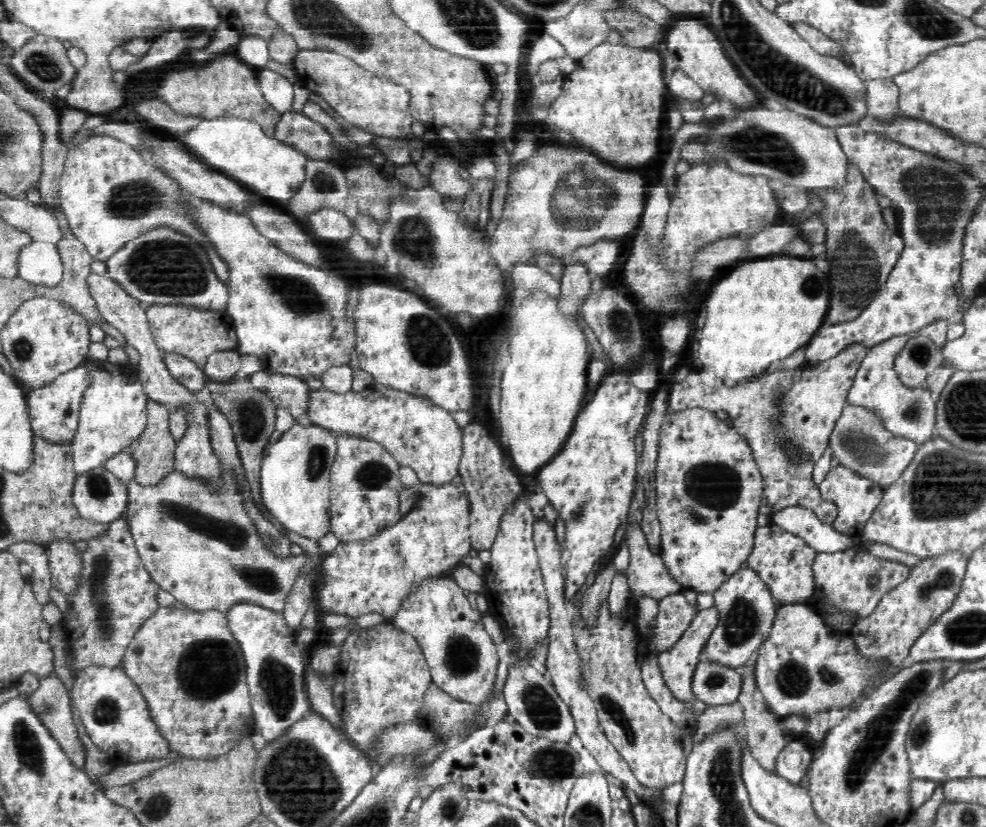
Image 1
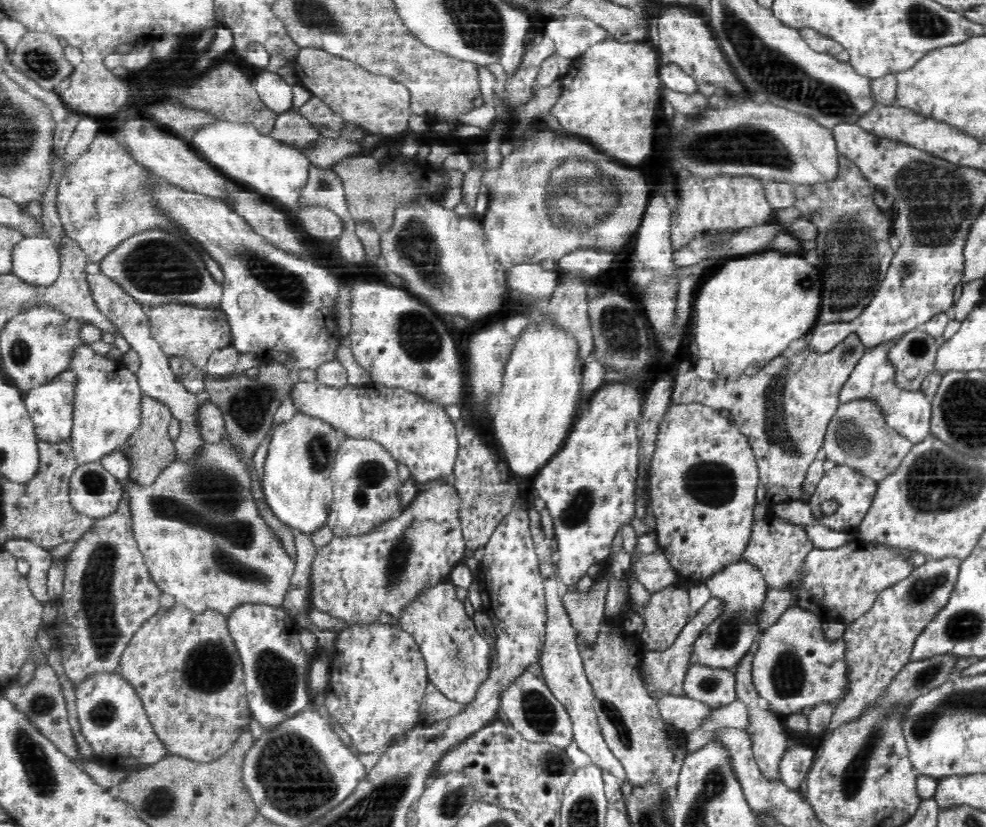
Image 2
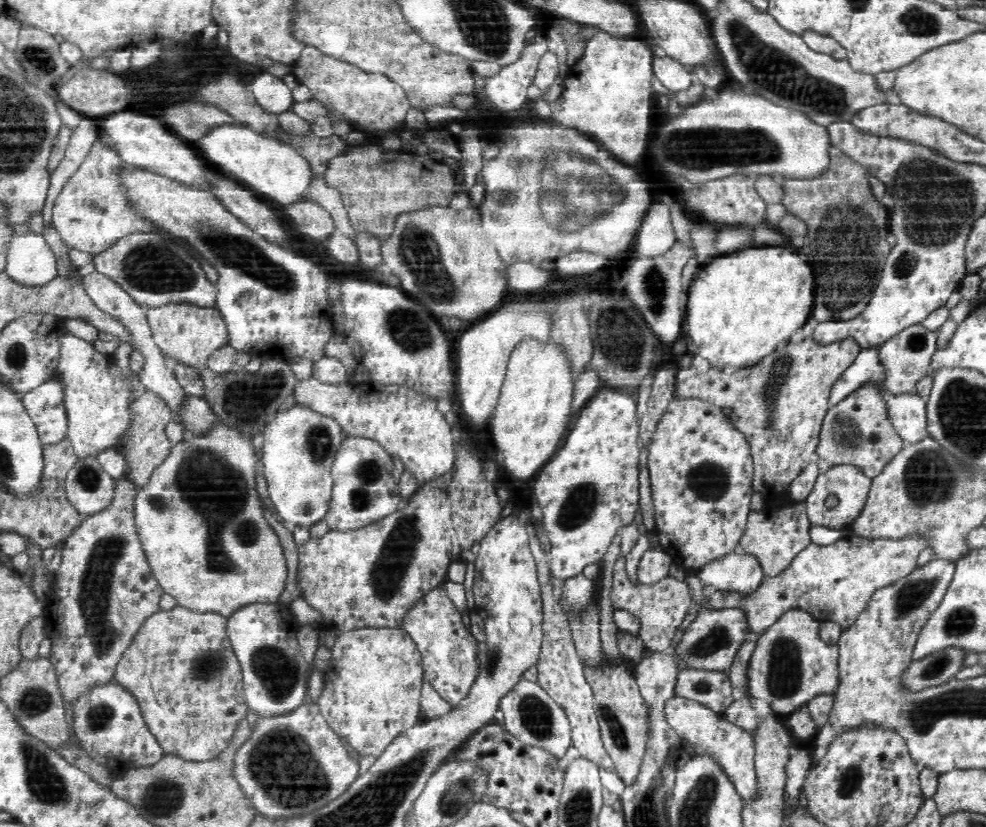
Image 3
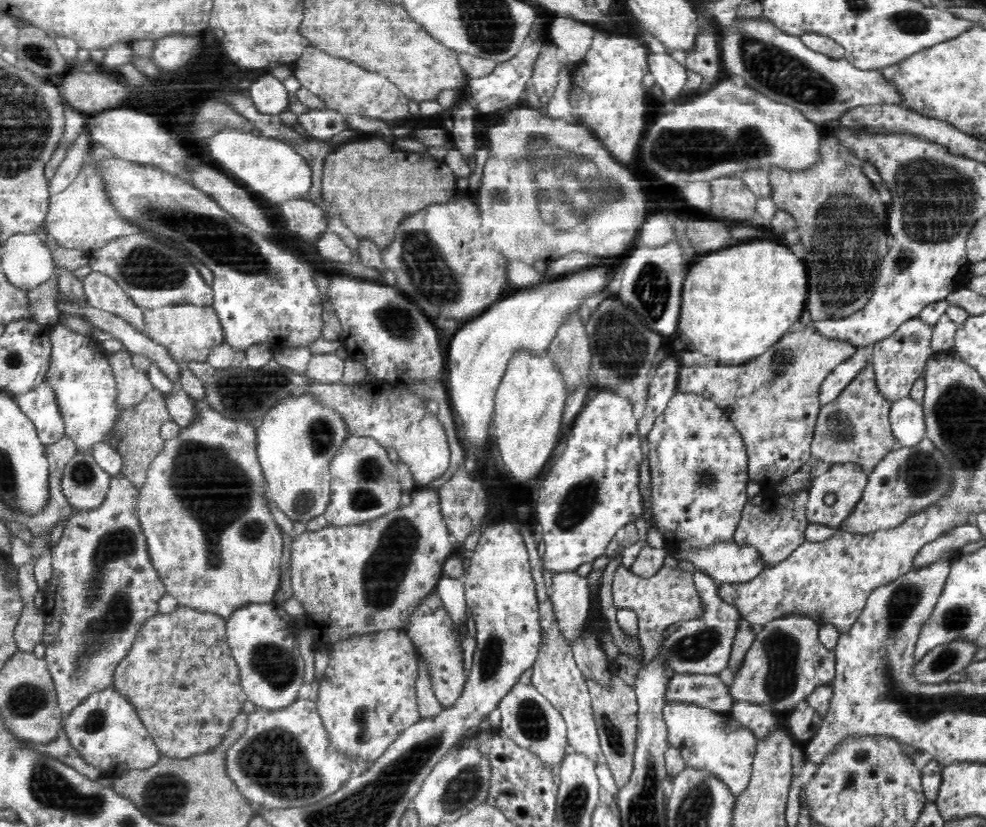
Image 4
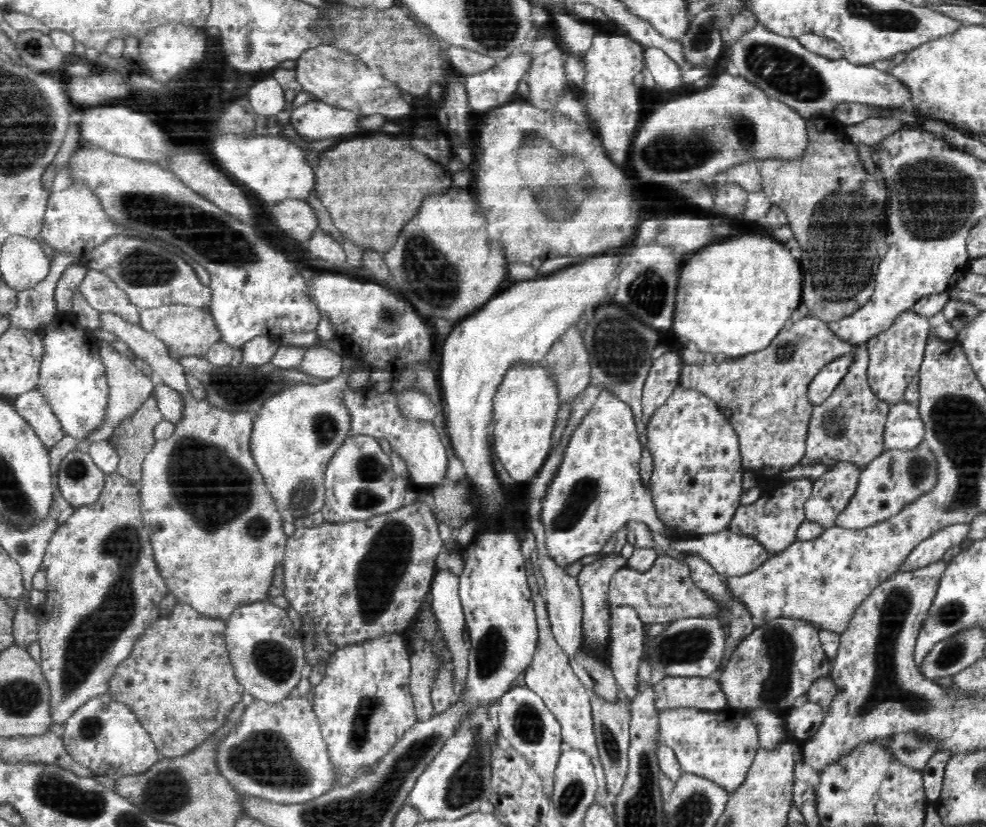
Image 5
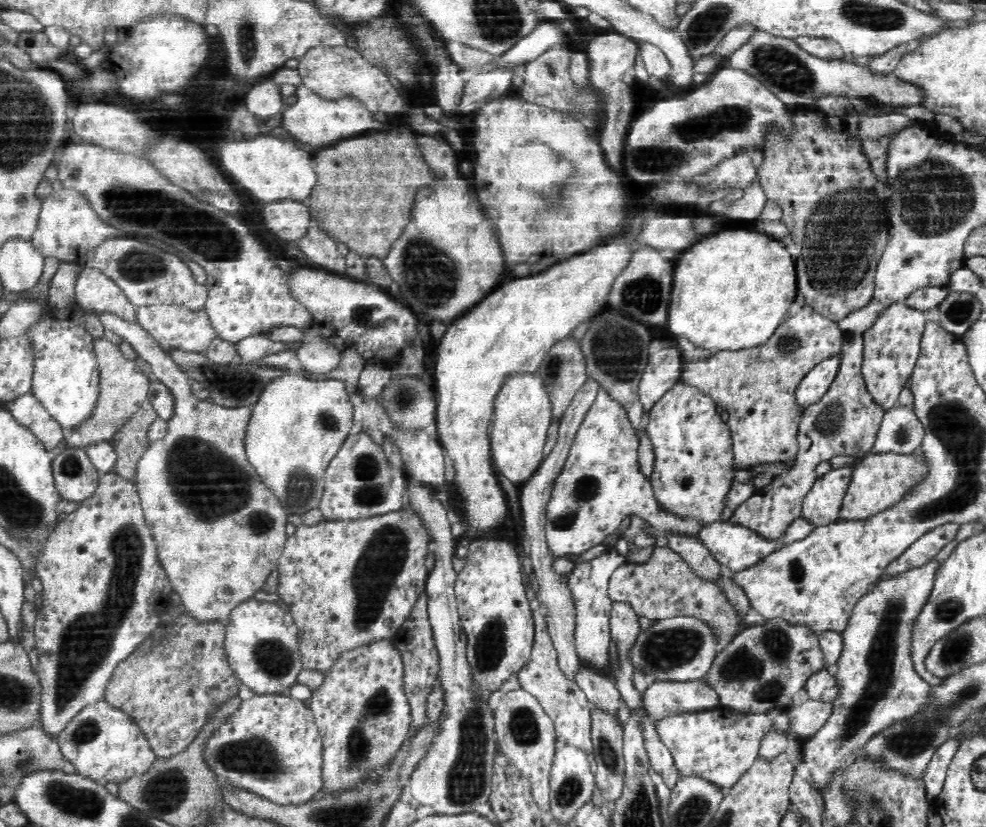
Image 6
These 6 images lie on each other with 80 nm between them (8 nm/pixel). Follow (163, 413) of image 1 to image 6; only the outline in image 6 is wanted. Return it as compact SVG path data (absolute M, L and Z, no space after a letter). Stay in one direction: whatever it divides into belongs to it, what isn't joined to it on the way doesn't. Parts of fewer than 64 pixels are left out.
M146 401L140 410L129 418L109 441L117 452L113 472L128 481L136 478L136 466L150 446L147 432L149 426L159 417L155 408Z

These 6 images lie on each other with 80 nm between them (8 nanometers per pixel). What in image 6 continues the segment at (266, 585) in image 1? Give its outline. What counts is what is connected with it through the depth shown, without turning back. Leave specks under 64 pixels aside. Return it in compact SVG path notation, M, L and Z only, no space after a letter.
M99 313L98 317L100 322L105 326L105 330L114 331L123 340L129 342L134 350L139 354L142 360L146 360L150 364L152 380L160 381L163 385L166 385L173 394L174 397L174 412L167 420L168 428L164 438L160 438L160 441L150 442L150 446L146 452L144 452L142 459L138 461L136 466L136 478L134 484L137 487L137 491L140 497L141 508L143 516L149 529L151 530L156 548L157 555L163 570L166 572L167 578L171 583L171 589L174 592L175 597L179 597L181 602L181 610L188 610L189 614L193 615L198 622L206 622L210 620L221 621L226 624L229 621L232 608L238 606L241 602L252 599L252 594L262 589L262 584L266 582L268 576L272 574L272 571L277 568L276 562L281 557L282 551L285 547L285 542L289 535L285 532L287 525L287 515L285 514L282 504L278 501L278 497L264 485L258 473L254 471L254 467L250 465L248 459L246 459L246 429L250 420L252 412L251 408L247 406L238 408L226 408L220 405L212 403L210 400L197 399L191 391L190 380L188 375L178 366L177 362L166 352L156 339L147 331L142 328L137 322L130 322L116 316L114 313Z

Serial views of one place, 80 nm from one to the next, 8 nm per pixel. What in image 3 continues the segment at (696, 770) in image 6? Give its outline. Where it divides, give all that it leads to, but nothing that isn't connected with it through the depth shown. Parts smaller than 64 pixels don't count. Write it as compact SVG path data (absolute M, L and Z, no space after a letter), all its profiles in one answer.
M678 696L666 700L663 715L667 724L671 726L672 732L681 739L682 744L687 742L693 748L695 754L692 754L692 756L710 751L720 761L720 765L724 767L728 777L732 779L733 785L736 786L737 793L741 795L741 798L750 802L758 800L760 781L757 780L755 744L753 734L750 731L725 720L721 713L714 712L704 703Z

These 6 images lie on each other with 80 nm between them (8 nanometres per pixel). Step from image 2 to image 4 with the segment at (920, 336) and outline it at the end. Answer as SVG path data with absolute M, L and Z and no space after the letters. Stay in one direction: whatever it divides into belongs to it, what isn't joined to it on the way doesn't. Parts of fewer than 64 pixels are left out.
M916 317L900 325L897 331L889 337L883 338L871 345L871 365L874 369L878 392L886 400L900 400L909 396L913 384L925 375L926 363L934 353L931 349L933 326Z

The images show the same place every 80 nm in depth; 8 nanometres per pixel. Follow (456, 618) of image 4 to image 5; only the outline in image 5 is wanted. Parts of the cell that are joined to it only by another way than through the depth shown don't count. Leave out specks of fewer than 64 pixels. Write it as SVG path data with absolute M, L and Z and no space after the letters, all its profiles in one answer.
M439 570L438 574L434 576L432 580L432 588L429 590L429 599L432 600L432 607L438 615L438 625L440 629L444 631L444 639L448 641L448 653L452 655L452 662L450 667L454 670L456 675L456 694L452 698L452 702L456 703L457 698L462 695L462 692L466 690L466 676L468 674L468 648L466 648L466 641L462 639L465 627L465 613L463 606L461 605L461 597L459 593L459 577L453 574L450 570Z

